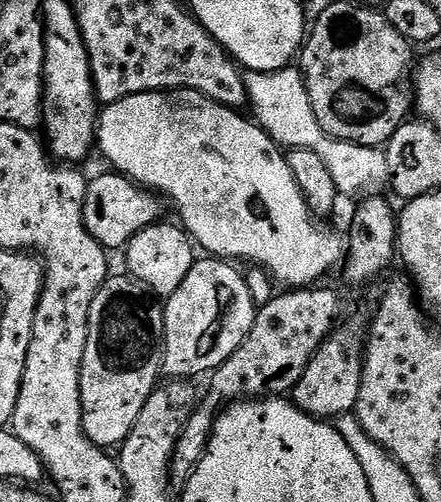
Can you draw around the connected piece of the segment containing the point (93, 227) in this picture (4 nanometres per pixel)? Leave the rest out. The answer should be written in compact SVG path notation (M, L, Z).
M118 172L92 177L87 187L87 199L83 209L87 230L108 251L126 247L127 243L145 228L156 225L163 214L164 203L152 191L141 188L138 182L124 178Z

